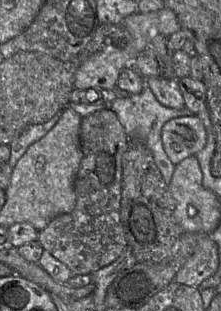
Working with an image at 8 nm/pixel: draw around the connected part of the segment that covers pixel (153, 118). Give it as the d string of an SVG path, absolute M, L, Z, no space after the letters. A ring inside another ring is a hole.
M146 82L142 92L139 94L129 94L122 89L115 88L115 97L111 103L106 103L107 107L115 112L131 142L140 142L149 148L164 182L169 185L175 170L175 165L170 161L163 148L161 139L163 125L172 118L191 116L193 114L187 108L178 110L163 106L156 99Z

